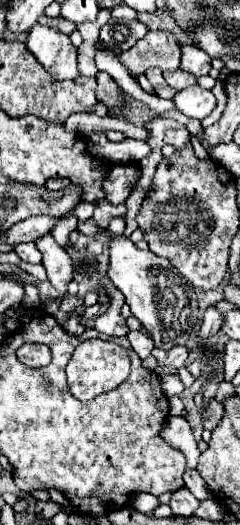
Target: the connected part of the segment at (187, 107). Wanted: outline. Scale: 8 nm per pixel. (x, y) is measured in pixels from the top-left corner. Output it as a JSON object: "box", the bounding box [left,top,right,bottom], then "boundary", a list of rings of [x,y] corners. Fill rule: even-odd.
{"box":[173,85,215,119],"boundary":[[[191,85],[183,91],[179,91],[173,97],[173,103],[183,115],[195,117],[195,119],[205,119],[215,109],[215,95],[207,89],[201,89],[199,85]]]}

